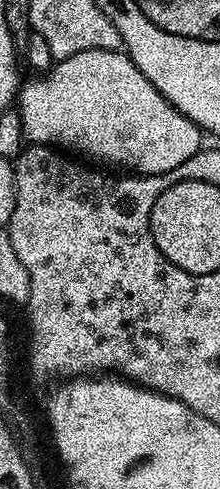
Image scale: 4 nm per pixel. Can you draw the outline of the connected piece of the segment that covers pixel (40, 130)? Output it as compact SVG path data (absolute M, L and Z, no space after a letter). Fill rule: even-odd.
M122 50L76 52L76 56L61 59L46 73L32 78L23 88L17 103L27 143L75 150L70 152L83 154L78 155L83 159L107 162L110 166L138 166L137 173L142 176L168 172L170 167L184 164L184 160L203 149L204 132L200 127L179 112Z

